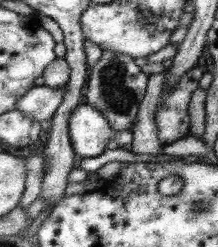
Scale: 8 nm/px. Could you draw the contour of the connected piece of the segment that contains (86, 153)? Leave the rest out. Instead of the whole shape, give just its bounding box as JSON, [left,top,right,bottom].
[68,104,116,159]

